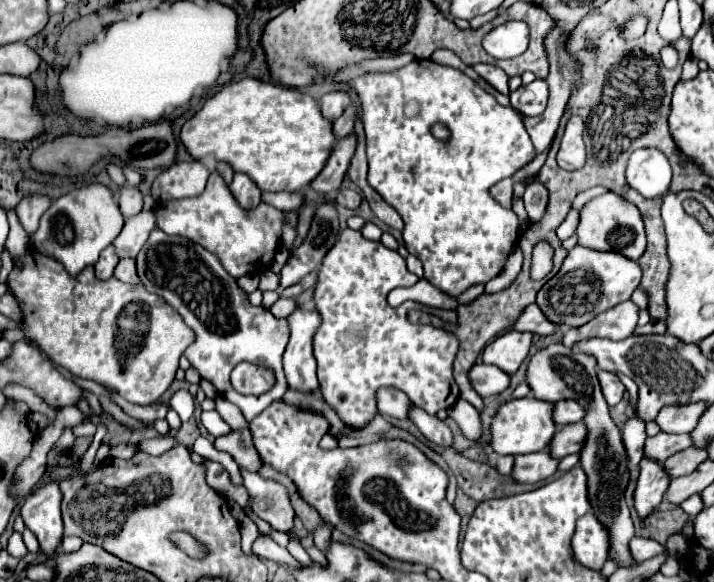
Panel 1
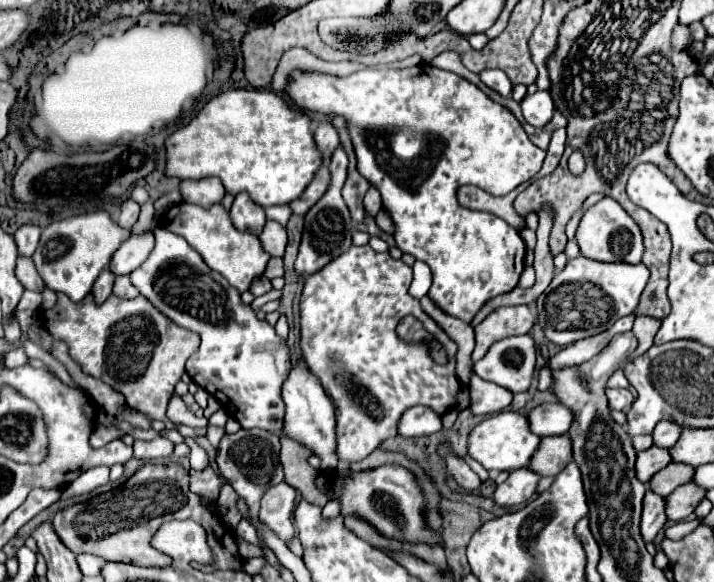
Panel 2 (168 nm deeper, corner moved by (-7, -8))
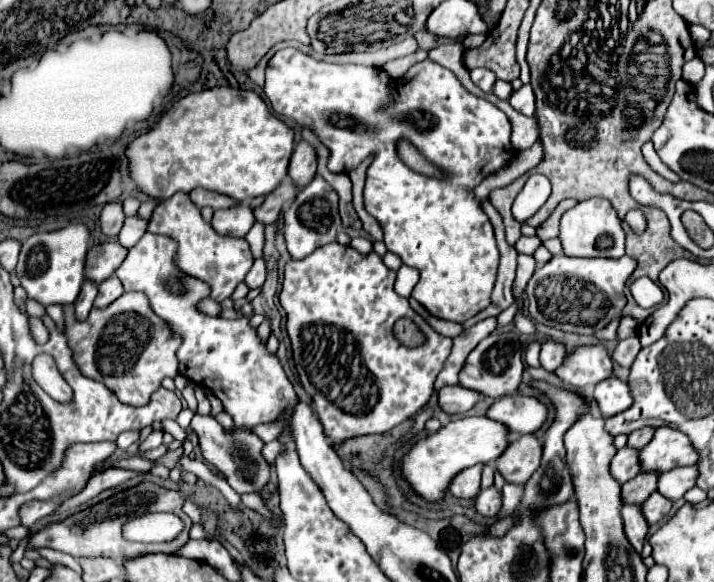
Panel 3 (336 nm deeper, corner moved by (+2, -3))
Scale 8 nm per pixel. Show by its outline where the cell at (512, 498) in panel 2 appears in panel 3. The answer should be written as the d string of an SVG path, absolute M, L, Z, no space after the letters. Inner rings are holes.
M492 485L488 489L482 489L480 495L476 497L476 509L486 515L486 517L494 517L502 507L502 493Z

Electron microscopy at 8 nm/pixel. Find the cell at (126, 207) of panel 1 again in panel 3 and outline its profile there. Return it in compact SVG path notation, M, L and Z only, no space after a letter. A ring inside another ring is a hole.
M106 203L100 213L100 227L108 237L116 237L124 223L122 203Z

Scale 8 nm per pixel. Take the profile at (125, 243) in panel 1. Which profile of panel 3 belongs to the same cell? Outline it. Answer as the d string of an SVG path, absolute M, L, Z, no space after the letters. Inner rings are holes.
M106 241L106 243L94 245L86 255L86 277L98 283L102 279L108 279L122 265L126 255L128 255L128 249L122 247L118 241Z

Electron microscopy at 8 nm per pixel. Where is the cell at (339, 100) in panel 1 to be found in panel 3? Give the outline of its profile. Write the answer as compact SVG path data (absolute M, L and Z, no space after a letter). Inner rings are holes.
M300 141L292 153L292 159L290 159L290 169L288 169L288 175L294 179L294 183L302 189L306 187L314 175L316 175L316 167L318 167L318 159L316 159L316 149L306 143L306 141Z

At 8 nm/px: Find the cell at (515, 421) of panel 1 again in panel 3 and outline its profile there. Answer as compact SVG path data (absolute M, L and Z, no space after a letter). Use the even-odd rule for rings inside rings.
M486 415L462 417L458 421L452 421L446 427L440 427L436 435L418 441L410 449L402 465L404 477L408 479L408 483L414 487L418 495L422 495L428 501L438 501L442 499L444 491L448 489L456 473L478 463L494 463L510 445L508 435L510 431L506 429L506 425L500 425L498 421Z

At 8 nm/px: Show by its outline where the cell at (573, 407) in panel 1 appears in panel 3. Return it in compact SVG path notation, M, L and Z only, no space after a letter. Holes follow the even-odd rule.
M508 395L498 399L486 413L490 419L504 423L512 433L536 433L548 419L548 407L536 397Z

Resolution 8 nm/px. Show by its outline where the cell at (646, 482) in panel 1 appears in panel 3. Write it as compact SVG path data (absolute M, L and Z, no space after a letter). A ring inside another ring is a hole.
M624 505L622 519L624 519L624 529L626 529L628 541L640 553L642 545L644 545L644 537L648 533L648 523L642 515L642 505Z

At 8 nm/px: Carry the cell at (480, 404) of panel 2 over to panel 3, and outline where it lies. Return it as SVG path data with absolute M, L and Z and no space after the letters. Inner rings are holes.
M448 385L442 387L438 393L438 405L446 411L446 413L466 413L470 411L478 401L480 401L480 393L462 385Z

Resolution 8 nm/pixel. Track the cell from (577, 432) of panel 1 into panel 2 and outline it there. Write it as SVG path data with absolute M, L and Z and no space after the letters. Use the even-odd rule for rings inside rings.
M547 436L541 438L539 450L535 450L535 458L531 458L531 466L527 468L539 476L557 476L571 460L569 436Z

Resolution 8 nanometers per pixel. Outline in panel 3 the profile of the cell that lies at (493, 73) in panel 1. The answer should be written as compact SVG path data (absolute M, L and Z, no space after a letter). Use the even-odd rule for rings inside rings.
M472 69L470 77L482 91L492 91L492 87L496 83L496 75L490 69Z

